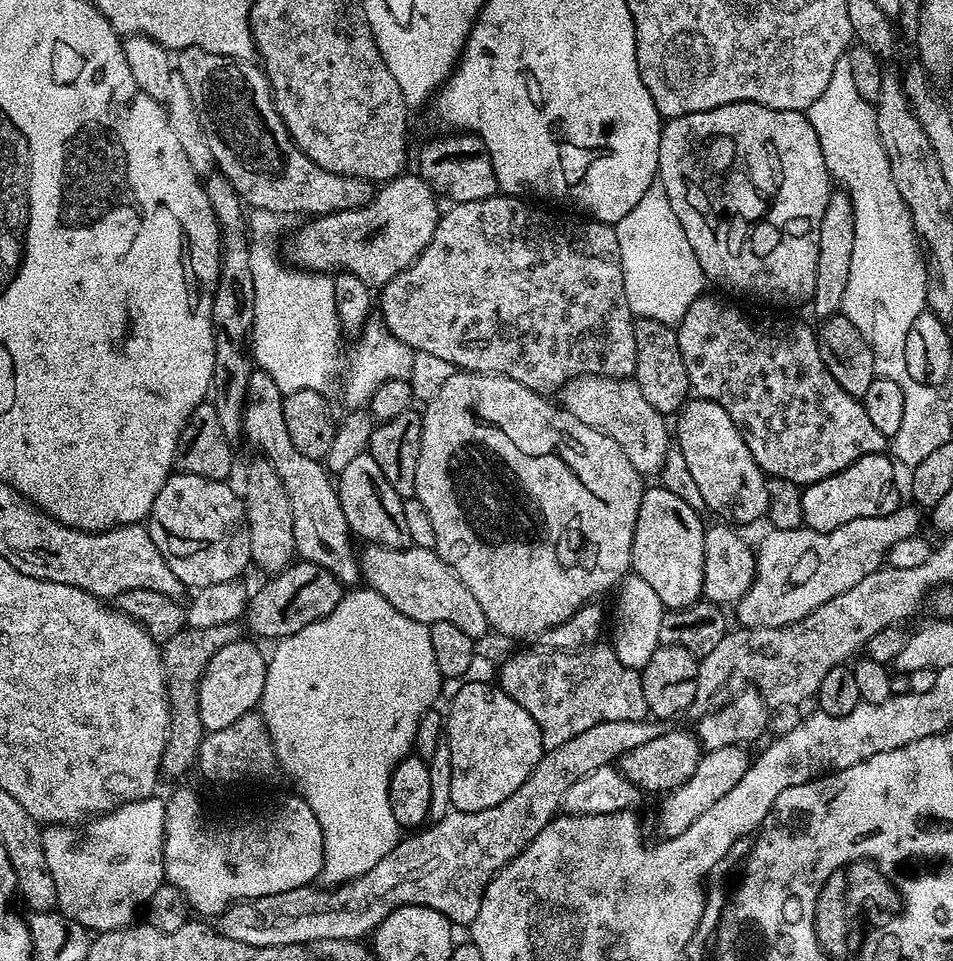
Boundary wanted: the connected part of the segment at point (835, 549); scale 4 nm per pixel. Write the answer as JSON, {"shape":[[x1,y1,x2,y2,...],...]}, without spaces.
{"shape":[[897,506,886,516,854,518,854,522,846,522,829,532,816,532,807,526,794,530,768,530,760,548,758,544,754,582,734,608,737,618,740,619,739,623,746,628,777,628,793,624,818,606,830,602,830,598,842,594,842,590,850,590,850,586,862,582,866,574,870,574,885,563,895,543,917,535,921,531,919,529,921,509,916,506,911,507]]}

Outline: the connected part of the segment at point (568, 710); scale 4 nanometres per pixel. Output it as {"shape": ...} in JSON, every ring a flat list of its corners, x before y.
{"shape":[[607,643,575,650,516,652,504,660,498,687,534,718,545,749,555,750,602,722,642,720,649,715,640,672,626,666]]}

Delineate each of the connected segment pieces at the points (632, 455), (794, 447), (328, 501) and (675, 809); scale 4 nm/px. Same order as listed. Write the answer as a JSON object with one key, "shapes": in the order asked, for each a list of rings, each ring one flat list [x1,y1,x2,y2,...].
{"shapes":[[[583,372,581,376,568,377,559,389,559,396,564,411,574,414,578,422,586,422,586,426,594,426,594,430,614,438,641,476,651,477,651,472,652,475,659,473,664,467,670,447,670,424,664,421,667,420,665,413,656,412,654,406,646,402,635,379]],[[702,294,692,303,676,328,688,382,697,397,713,400,730,414,746,446,750,446,754,462,758,462,765,474,807,486,846,470,846,466,858,462,858,458,883,453,889,447,889,437,883,436,874,422,870,422,870,414,866,414,863,403,846,394,846,390,834,382,834,374,826,370,811,327,808,329,796,320,759,320,708,295]],[[256,370,248,382,247,403,244,406,244,426,242,429,245,437,249,436,258,447,261,448,263,459,269,460,274,470,280,475,280,481,284,483,284,493,288,495,290,510,292,511,292,534,296,543,295,555,301,556,301,561,309,564,317,564,321,570,331,574,339,580,341,585,352,586,361,579,360,561,357,549,352,549,353,537,346,522,346,514,342,514,342,506,338,502,336,485,324,473,324,464,319,460,306,458,304,450,298,449,290,442,290,434,286,430,286,422,282,414,282,389,279,384,270,378,270,374]],[[734,744,722,746,721,749,705,751,701,755,698,770,694,770,690,779,661,799,664,801,660,804,660,828,664,831,665,837,682,834,686,830,686,826,690,826,690,822,694,822,694,818,698,818,698,814,702,814,714,802,718,802,718,798,722,798,722,794,726,794,730,790,734,790,734,786,738,786,742,774,746,774,750,763,750,755,748,756,747,750,749,750,747,747]]]}

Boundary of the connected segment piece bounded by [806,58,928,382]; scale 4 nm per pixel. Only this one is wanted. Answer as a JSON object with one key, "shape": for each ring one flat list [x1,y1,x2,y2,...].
{"shape":[[848,59,838,62,830,78,830,86,822,94,822,98,818,98,818,102,807,108,806,115,814,126,814,134,818,134,829,177,846,189,853,204,854,250,850,261,849,281,846,282,843,315,848,316,850,322,858,326,858,330,862,330,862,338,866,338,872,348,877,373,890,382,906,382,906,334,910,334,914,318,925,311,928,269,925,257,918,247,918,237,912,229,912,215,898,194,898,186,894,186,890,162,878,134,873,105,860,97,858,90,854,90,854,78,850,74]]}

